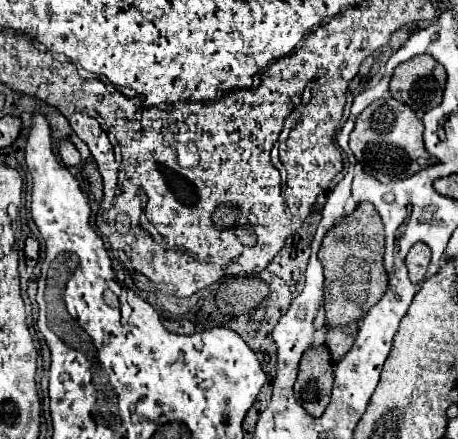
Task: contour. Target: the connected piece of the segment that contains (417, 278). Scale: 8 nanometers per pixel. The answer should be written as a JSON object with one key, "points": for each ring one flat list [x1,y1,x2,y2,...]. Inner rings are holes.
{"points":[[413,245,413,249,409,251,407,259,405,259,405,265,407,265,407,271,409,271,409,279,413,285,421,283,425,279,425,273,427,273,427,265,429,265,429,259,431,259,431,249,427,245]]}

